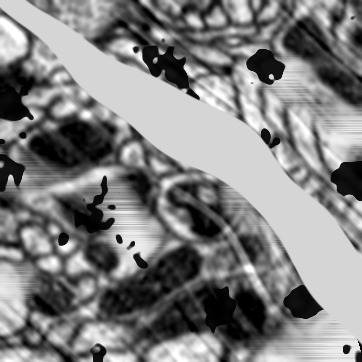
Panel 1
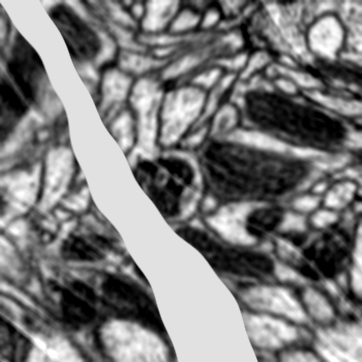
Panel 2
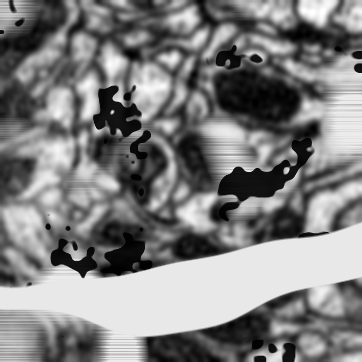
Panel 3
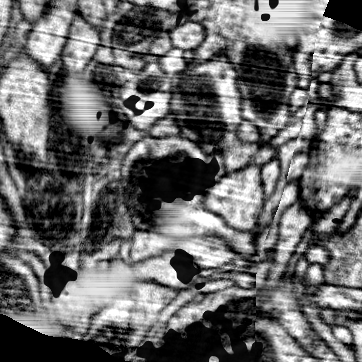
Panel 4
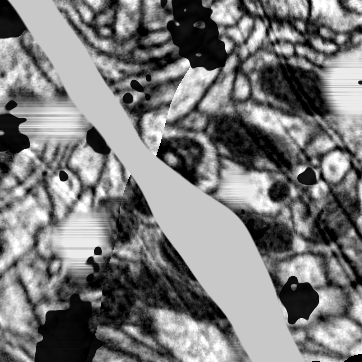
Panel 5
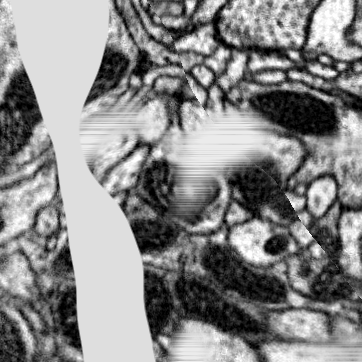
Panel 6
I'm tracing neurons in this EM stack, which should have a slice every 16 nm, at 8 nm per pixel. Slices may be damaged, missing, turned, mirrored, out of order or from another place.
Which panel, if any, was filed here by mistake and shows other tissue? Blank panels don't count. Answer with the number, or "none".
none

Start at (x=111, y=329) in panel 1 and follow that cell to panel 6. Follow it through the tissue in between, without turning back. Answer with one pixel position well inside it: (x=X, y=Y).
(x=309, y=326)

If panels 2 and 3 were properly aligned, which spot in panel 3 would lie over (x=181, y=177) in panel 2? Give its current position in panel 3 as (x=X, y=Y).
(x=154, y=164)

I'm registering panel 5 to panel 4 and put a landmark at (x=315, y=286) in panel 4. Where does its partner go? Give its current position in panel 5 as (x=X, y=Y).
(x=134, y=42)

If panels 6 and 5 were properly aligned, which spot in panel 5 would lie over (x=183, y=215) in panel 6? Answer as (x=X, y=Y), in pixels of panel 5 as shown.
(x=140, y=206)

